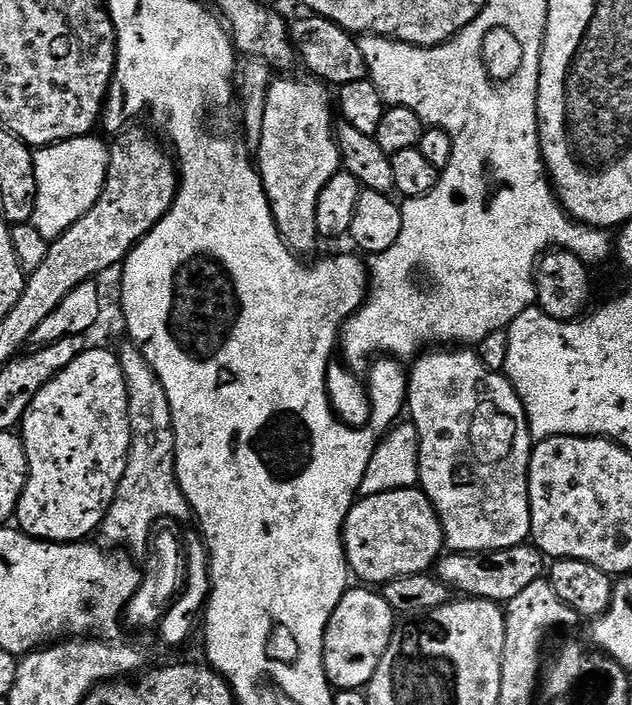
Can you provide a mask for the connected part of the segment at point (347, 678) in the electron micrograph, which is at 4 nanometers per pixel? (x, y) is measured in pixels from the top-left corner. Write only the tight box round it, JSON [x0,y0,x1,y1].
[324,586,398,689]

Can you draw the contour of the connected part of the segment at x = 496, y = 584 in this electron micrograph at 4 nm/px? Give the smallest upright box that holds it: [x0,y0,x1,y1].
[434,542,546,606]

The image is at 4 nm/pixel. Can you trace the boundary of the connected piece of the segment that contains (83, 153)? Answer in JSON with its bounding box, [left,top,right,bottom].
[32,135,109,242]

